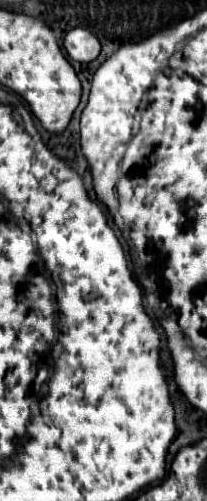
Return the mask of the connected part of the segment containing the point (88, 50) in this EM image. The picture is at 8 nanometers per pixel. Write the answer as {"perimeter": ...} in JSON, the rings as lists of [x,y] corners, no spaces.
{"perimeter":[[[84,28],[70,30],[64,38],[64,48],[68,56],[76,62],[92,62],[100,54],[98,38]]]}

